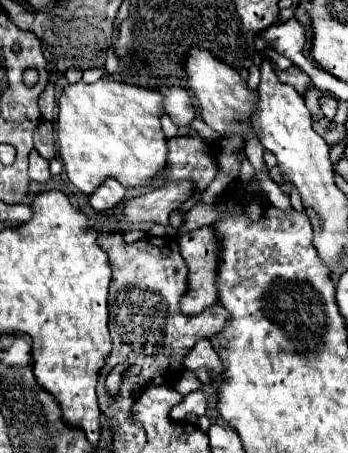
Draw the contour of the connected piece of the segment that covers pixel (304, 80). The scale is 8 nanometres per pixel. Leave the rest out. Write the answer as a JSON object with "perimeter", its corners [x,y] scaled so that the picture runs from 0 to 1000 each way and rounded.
{"perimeter":[[[836,146],[816,157],[796,155],[796,163],[807,181],[848,192],[868,214],[876,212],[876,201],[882,201],[882,196],[902,192],[888,168],[853,146]]]}

